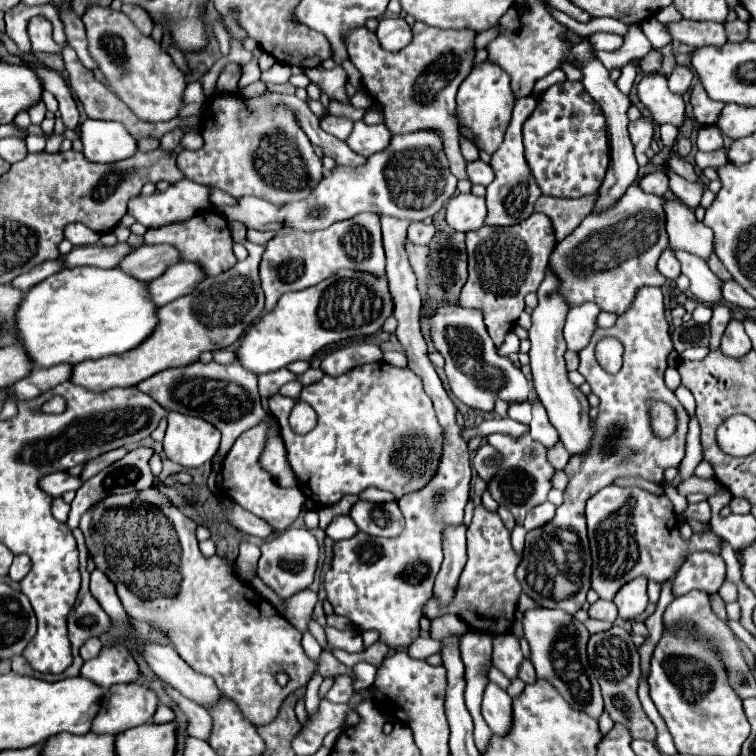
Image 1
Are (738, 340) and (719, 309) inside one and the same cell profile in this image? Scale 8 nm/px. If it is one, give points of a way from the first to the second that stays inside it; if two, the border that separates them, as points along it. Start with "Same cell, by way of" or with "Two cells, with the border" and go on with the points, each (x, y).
Two cells, with the border (719, 349), (721, 346), (721, 338), (723, 338), (725, 334), (725, 328), (727, 328), (727, 324), (729, 324), (729, 322), (732, 319)

